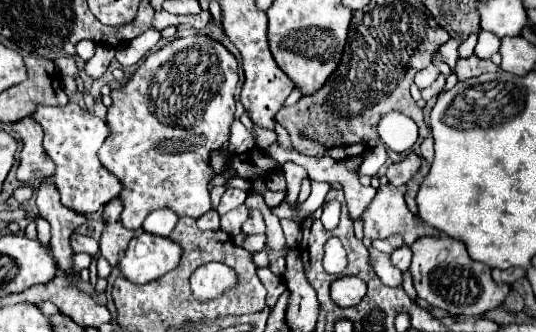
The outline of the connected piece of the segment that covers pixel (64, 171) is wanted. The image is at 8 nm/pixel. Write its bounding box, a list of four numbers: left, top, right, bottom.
[32,100,124,214]

